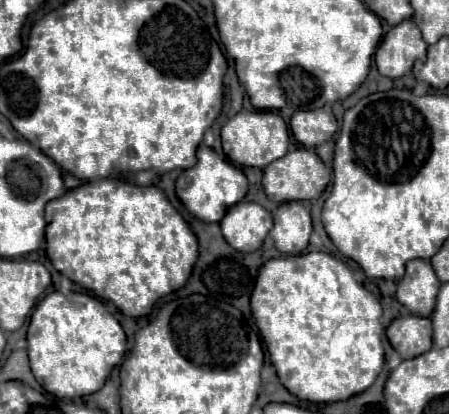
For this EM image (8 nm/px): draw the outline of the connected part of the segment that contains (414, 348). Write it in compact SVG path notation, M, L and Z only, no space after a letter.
M401 316L389 324L387 338L391 346L401 354L401 358L415 358L431 350L433 326L429 318Z

